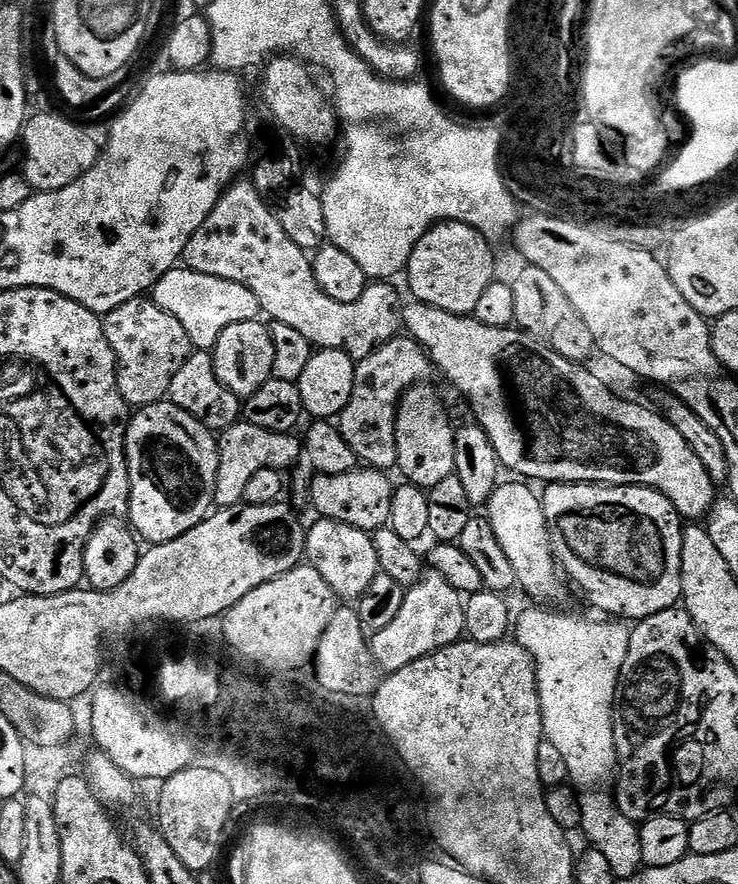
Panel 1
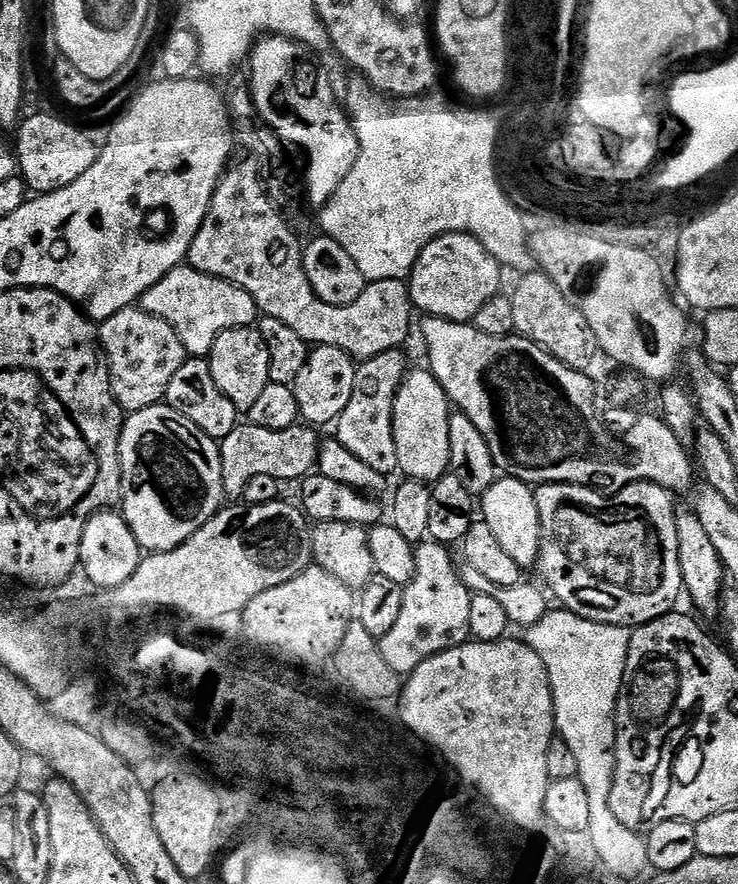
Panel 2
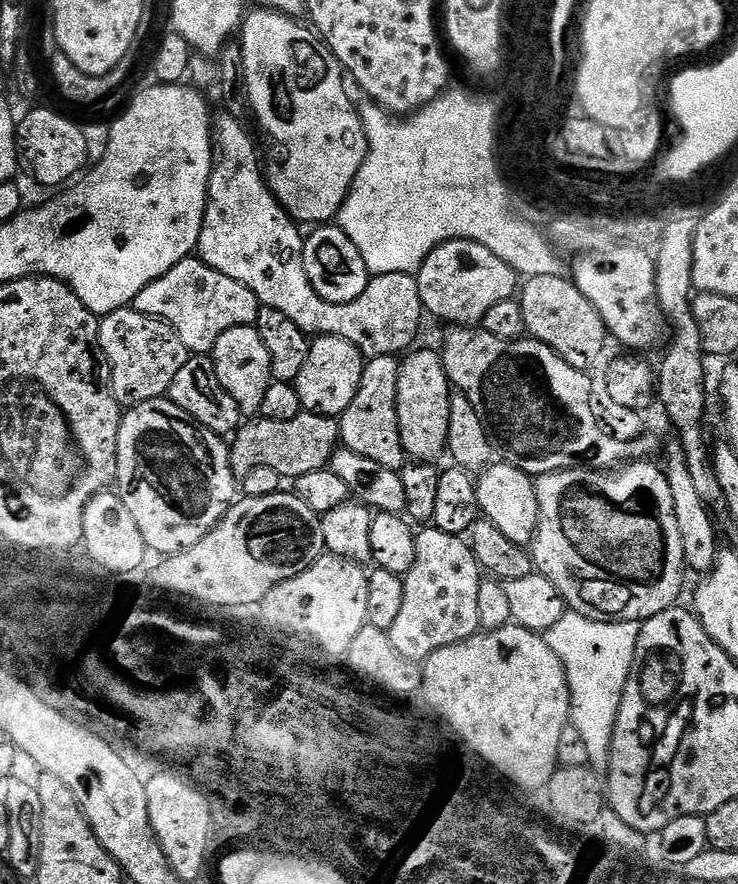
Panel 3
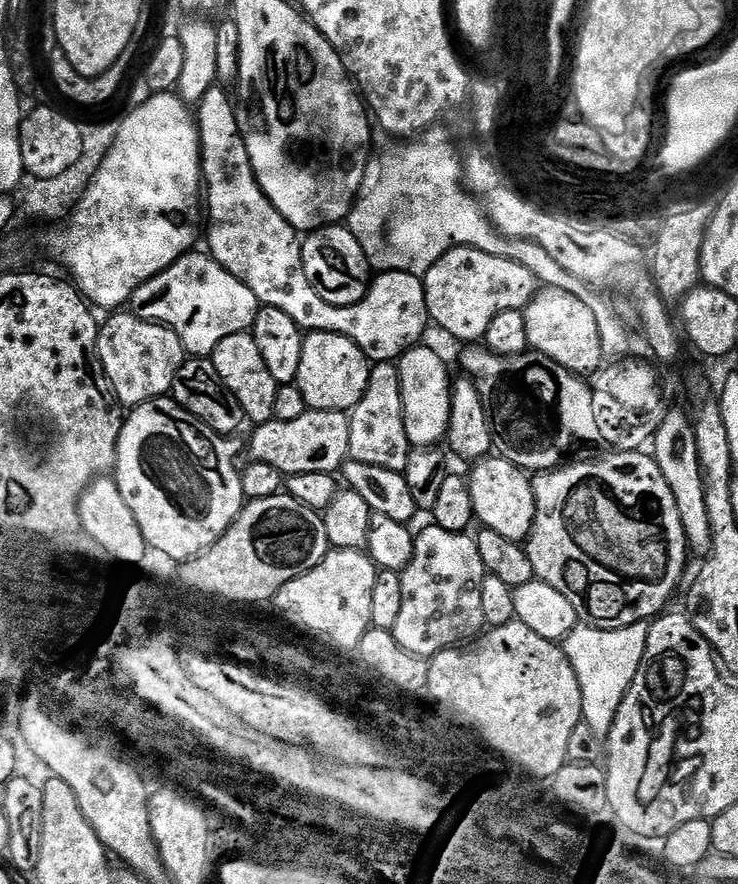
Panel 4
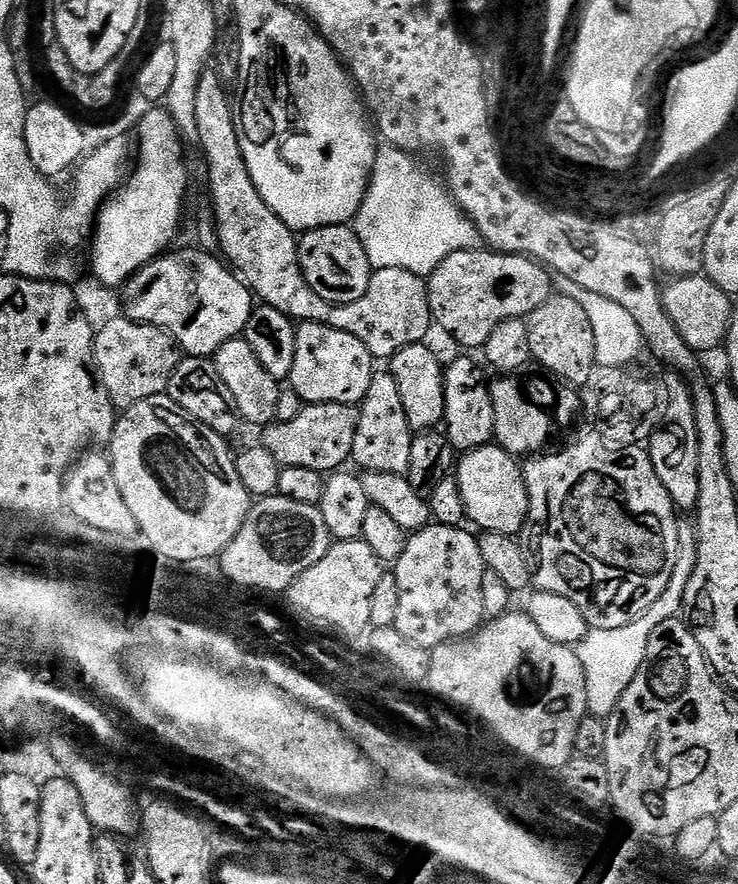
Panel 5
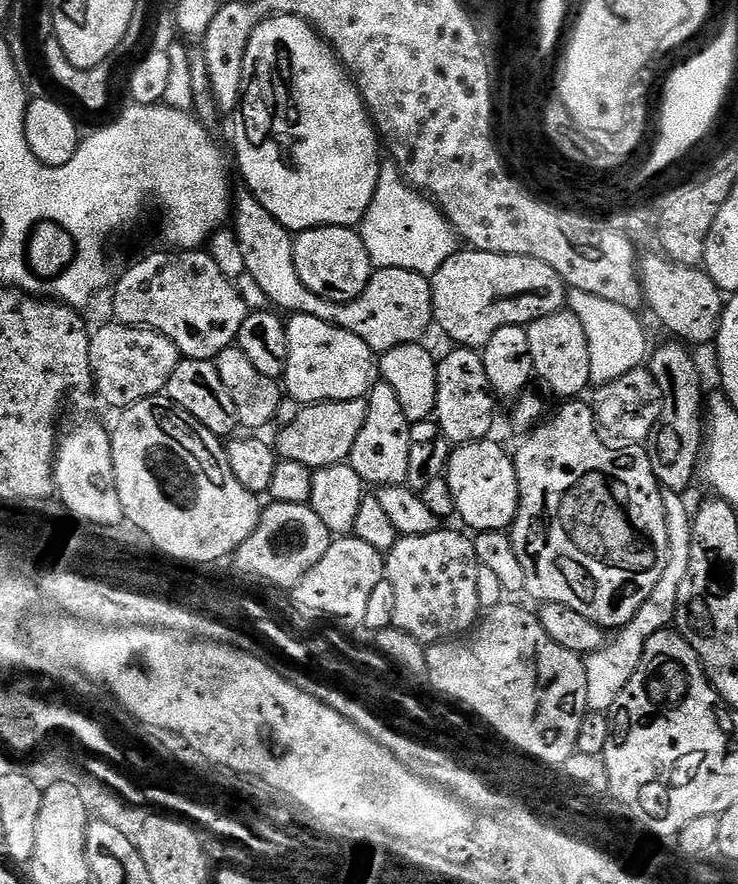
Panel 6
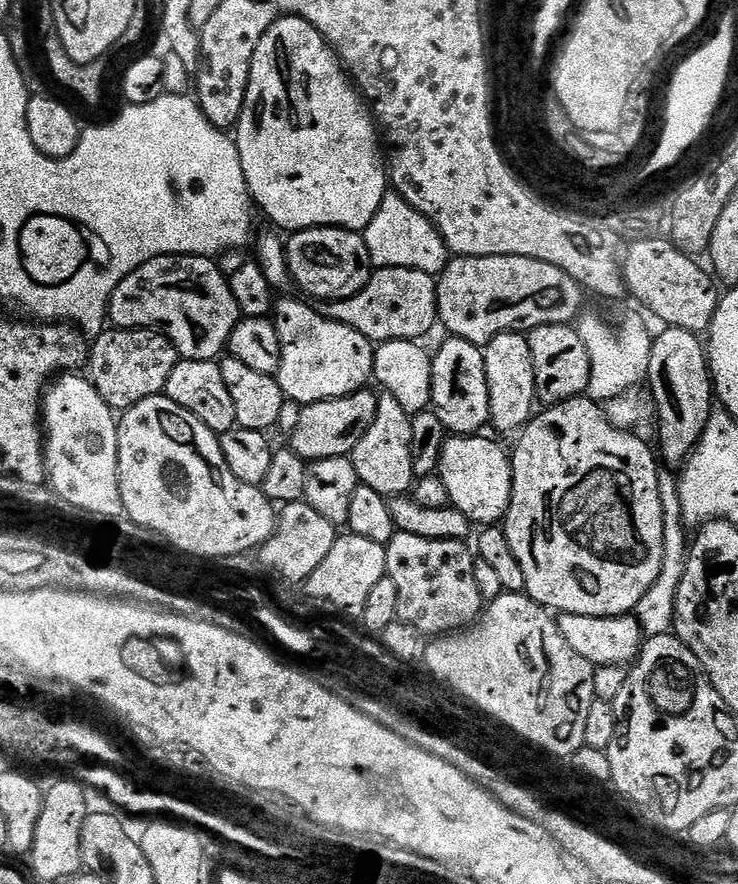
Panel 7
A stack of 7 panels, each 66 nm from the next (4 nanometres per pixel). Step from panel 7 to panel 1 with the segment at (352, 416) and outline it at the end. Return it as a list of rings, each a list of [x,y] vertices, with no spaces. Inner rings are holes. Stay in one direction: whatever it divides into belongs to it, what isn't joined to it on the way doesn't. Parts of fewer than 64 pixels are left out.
[[[247,422],[231,424],[226,431],[219,433],[220,461],[218,462],[218,482],[216,483],[217,509],[232,508],[243,501],[246,486],[250,478],[258,474],[258,470],[278,468],[287,470],[291,464],[302,460],[302,440],[291,432],[271,432],[262,430],[262,426],[254,426]]]

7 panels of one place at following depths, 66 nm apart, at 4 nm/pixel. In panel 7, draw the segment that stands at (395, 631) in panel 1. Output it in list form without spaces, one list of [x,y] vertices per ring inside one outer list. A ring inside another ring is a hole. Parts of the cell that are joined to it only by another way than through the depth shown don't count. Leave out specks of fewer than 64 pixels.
[[[397,532],[386,547],[388,576],[398,586],[396,619],[414,626],[429,638],[439,638],[467,628],[479,617],[486,602],[474,578],[477,557],[465,541],[418,538],[418,534]]]

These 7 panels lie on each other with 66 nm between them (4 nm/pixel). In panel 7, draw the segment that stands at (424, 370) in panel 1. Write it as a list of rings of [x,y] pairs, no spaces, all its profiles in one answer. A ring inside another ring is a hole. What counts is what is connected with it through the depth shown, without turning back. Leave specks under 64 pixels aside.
[[[387,394],[379,397],[374,422],[354,446],[350,459],[361,484],[378,490],[378,494],[389,498],[403,496],[413,487],[412,416],[402,410],[402,406],[398,406],[394,397]]]

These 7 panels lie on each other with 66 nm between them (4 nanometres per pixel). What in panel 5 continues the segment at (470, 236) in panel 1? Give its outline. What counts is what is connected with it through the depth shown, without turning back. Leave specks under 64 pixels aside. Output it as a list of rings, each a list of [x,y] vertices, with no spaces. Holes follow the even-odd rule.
[[[495,250],[450,254],[450,258],[442,261],[432,275],[427,277],[426,283],[433,325],[437,329],[441,328],[446,335],[453,336],[464,350],[483,349],[484,343],[488,341],[490,334],[494,334],[499,324],[507,320],[524,320],[554,295],[553,277],[543,264],[526,256],[505,254]]]

